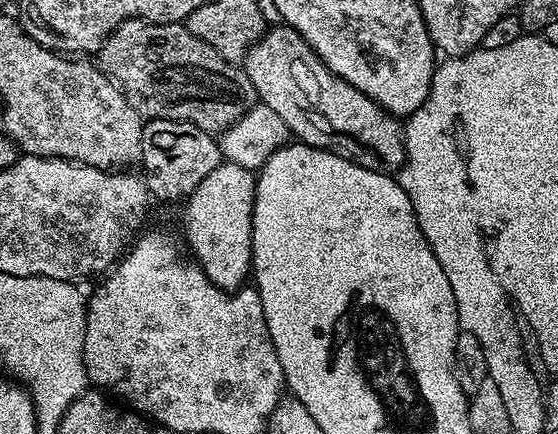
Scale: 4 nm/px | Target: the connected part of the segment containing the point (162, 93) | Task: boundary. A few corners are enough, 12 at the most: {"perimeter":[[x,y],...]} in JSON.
{"perimeter":[[183,22],[144,39],[145,120],[223,133],[250,77]]}

